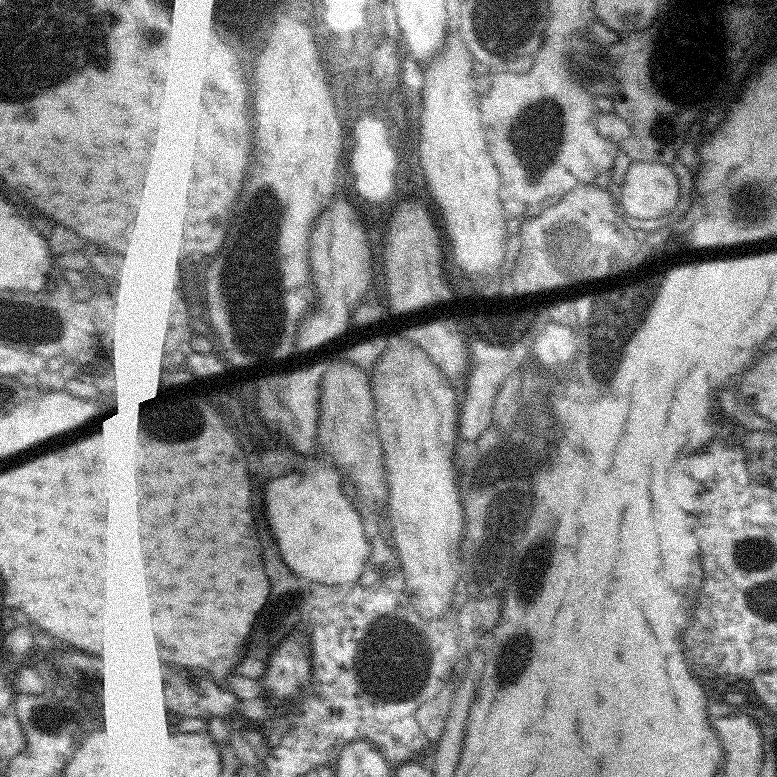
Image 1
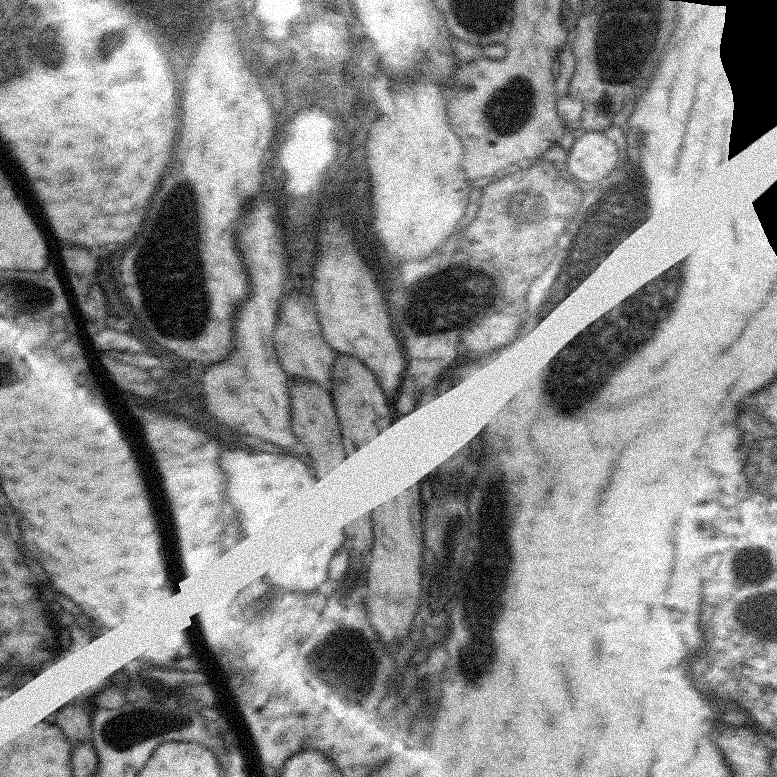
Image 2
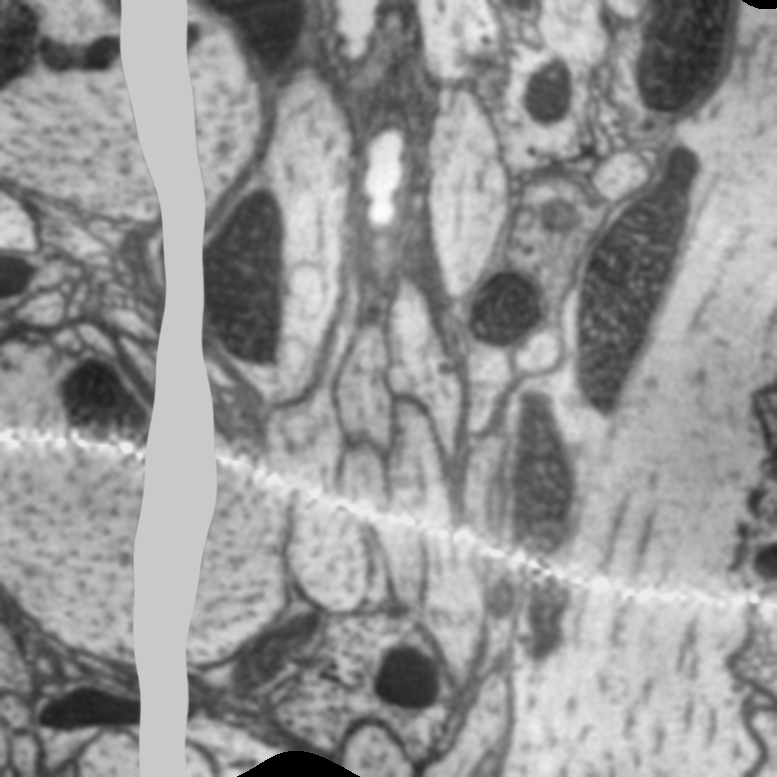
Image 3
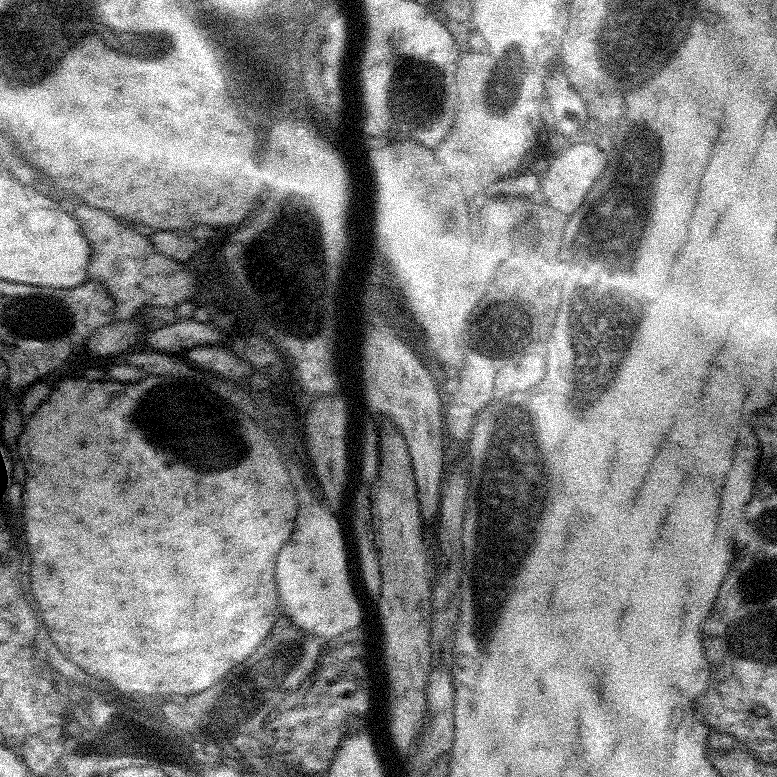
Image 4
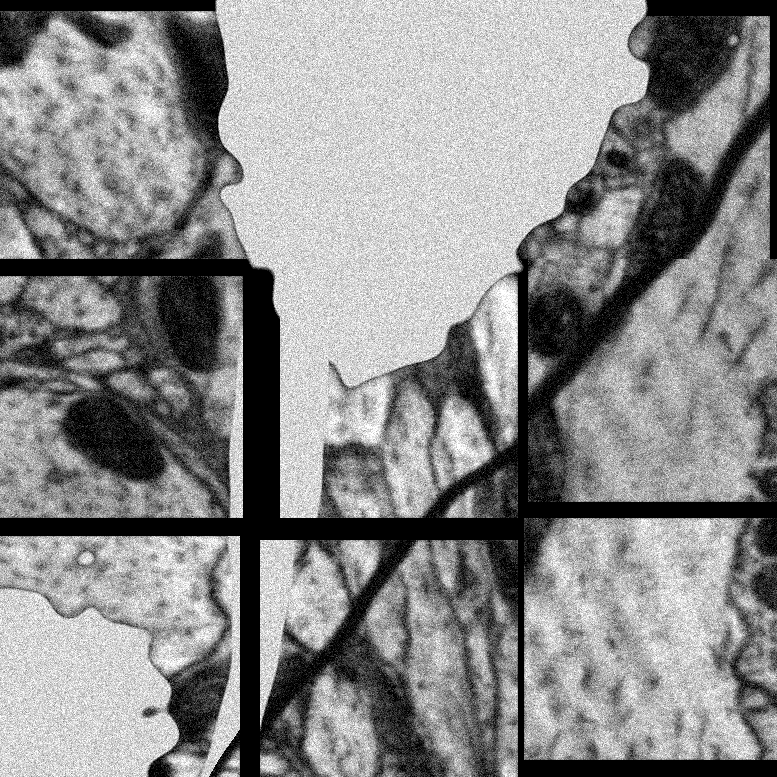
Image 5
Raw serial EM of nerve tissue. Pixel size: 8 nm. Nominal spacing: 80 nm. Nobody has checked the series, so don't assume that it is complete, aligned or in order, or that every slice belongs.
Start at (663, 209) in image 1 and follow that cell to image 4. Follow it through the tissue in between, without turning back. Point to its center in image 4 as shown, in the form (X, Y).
(572, 173)

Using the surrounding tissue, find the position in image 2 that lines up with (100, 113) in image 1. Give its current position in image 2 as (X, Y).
(50, 116)

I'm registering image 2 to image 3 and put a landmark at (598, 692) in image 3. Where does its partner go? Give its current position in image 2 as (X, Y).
(547, 704)

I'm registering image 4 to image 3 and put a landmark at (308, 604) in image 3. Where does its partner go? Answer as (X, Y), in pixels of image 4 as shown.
(301, 618)

